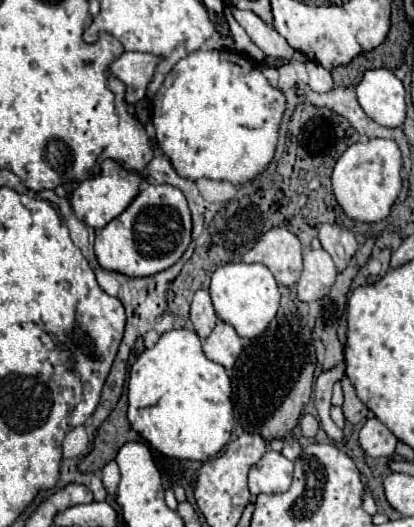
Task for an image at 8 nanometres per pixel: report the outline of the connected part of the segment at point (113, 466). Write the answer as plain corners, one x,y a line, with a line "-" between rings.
111,461
103,467
103,485
109,495
115,495
117,487
119,487
119,467
115,461

